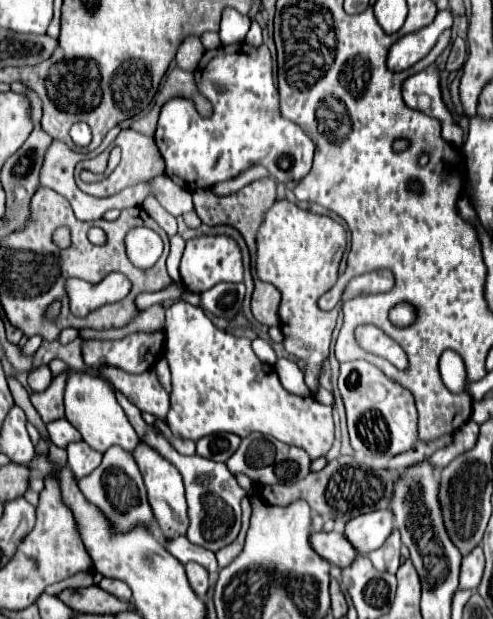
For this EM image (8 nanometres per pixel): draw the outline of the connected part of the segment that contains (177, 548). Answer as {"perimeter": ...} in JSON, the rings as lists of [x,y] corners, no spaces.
{"perimeter":[[[174,537],[170,541],[166,541],[166,547],[168,551],[180,561],[180,563],[190,563],[190,561],[196,561],[200,563],[202,567],[206,567],[210,573],[216,573],[218,571],[218,561],[216,561],[216,555],[210,553],[210,549],[204,549],[200,545],[194,545],[188,541],[188,537]]]}

